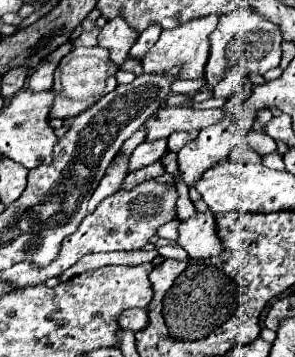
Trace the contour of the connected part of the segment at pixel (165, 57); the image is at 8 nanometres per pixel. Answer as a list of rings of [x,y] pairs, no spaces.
[[[203,16],[189,20],[187,24],[181,24],[179,28],[163,30],[157,44],[147,52],[143,58],[143,72],[147,74],[157,74],[157,72],[167,72],[173,66],[181,66],[181,80],[193,80],[203,76],[203,68],[207,64],[209,56],[209,34],[217,28],[219,16]]]

